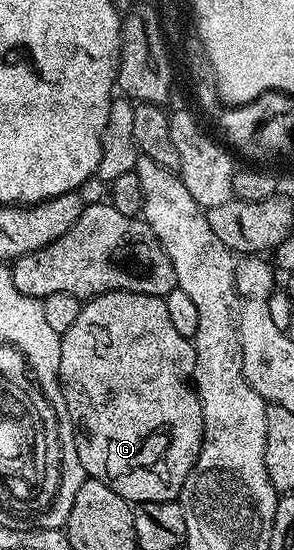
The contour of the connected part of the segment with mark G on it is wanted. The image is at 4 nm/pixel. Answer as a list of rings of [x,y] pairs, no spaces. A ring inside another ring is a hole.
[[[123,290],[98,294],[83,305],[80,316],[76,316],[72,328],[68,328],[68,332],[64,332],[61,336],[58,385],[62,387],[62,395],[66,401],[65,417],[70,418],[69,425],[74,433],[76,452],[79,453],[80,464],[83,465],[86,475],[108,484],[108,488],[112,488],[112,492],[116,492],[116,496],[120,496],[125,502],[131,504],[175,501],[182,493],[184,480],[192,472],[192,468],[200,456],[204,436],[204,416],[202,415],[202,402],[198,399],[192,385],[196,364],[194,343],[191,339],[180,336],[180,332],[176,332],[172,319],[168,317],[168,304],[165,297],[157,298]]]

